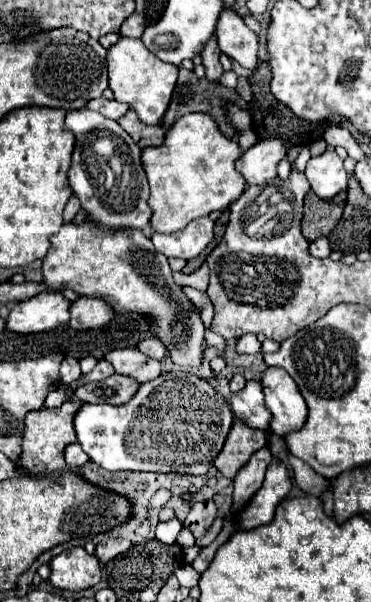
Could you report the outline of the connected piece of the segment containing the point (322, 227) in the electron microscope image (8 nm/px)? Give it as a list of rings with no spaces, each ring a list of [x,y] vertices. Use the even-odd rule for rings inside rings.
[[[313,191],[305,195],[305,215],[303,215],[303,237],[315,241],[317,237],[329,235],[331,229],[341,219],[347,193],[341,191],[333,199],[319,199]]]

